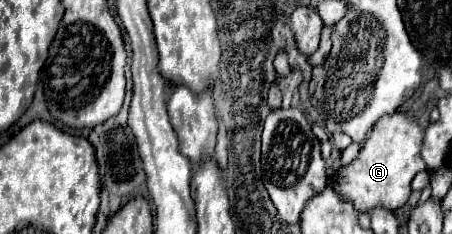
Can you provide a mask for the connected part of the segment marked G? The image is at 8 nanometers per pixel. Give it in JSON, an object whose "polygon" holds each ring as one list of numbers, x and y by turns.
{"polygon":[[395,111,391,115,383,115,373,125,365,145,359,155,347,167,339,167,331,177,329,185,357,207,357,211,371,211,377,205,389,207,391,211,405,205,411,193,411,181,419,171,425,171,425,163,421,159,423,145,423,127,421,123,403,111]]}

